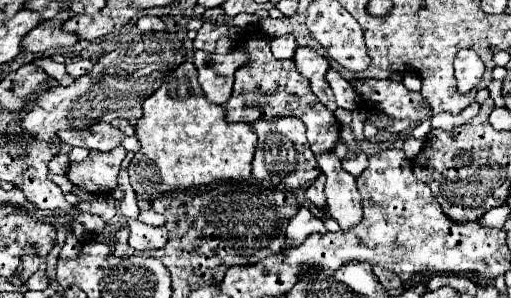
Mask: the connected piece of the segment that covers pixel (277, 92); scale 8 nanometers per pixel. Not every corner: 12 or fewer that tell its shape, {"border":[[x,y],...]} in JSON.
{"border":[[272,37],[238,39],[228,123],[298,117],[316,157],[340,125]]}

